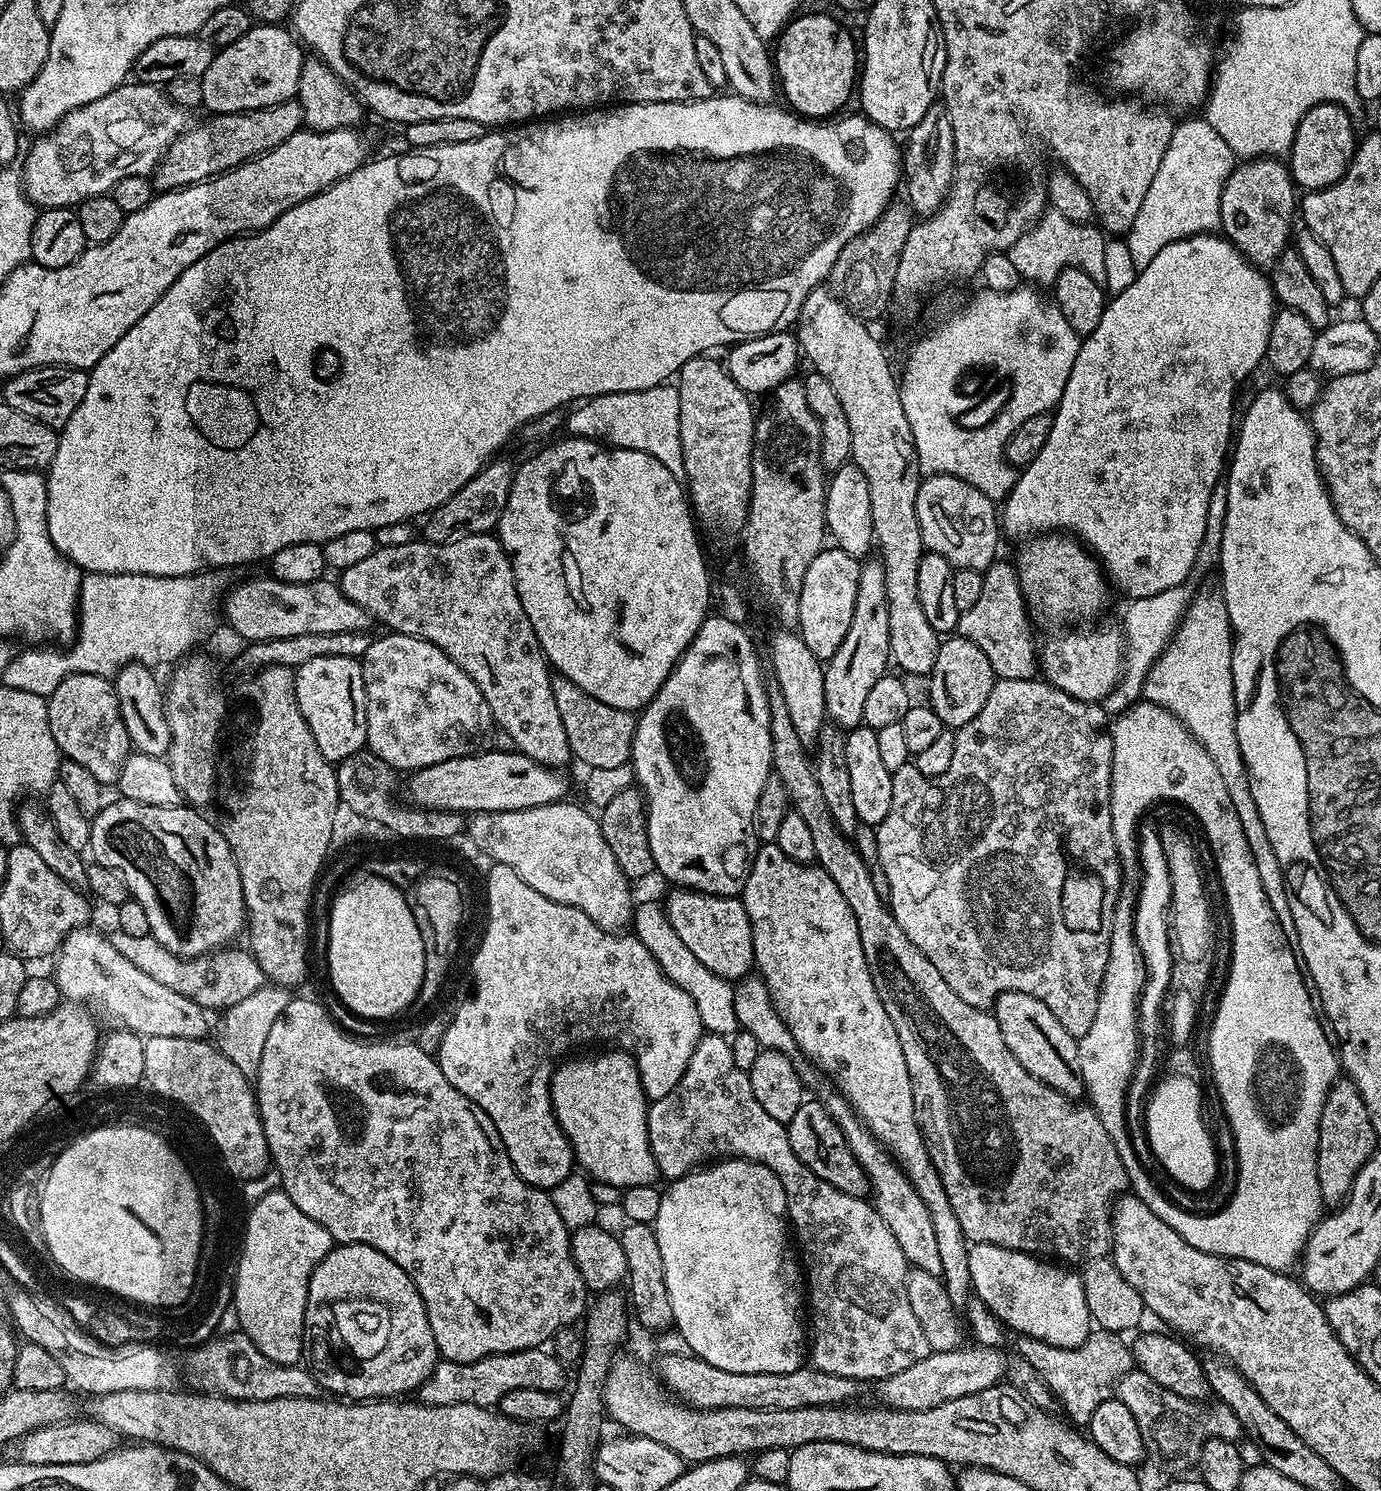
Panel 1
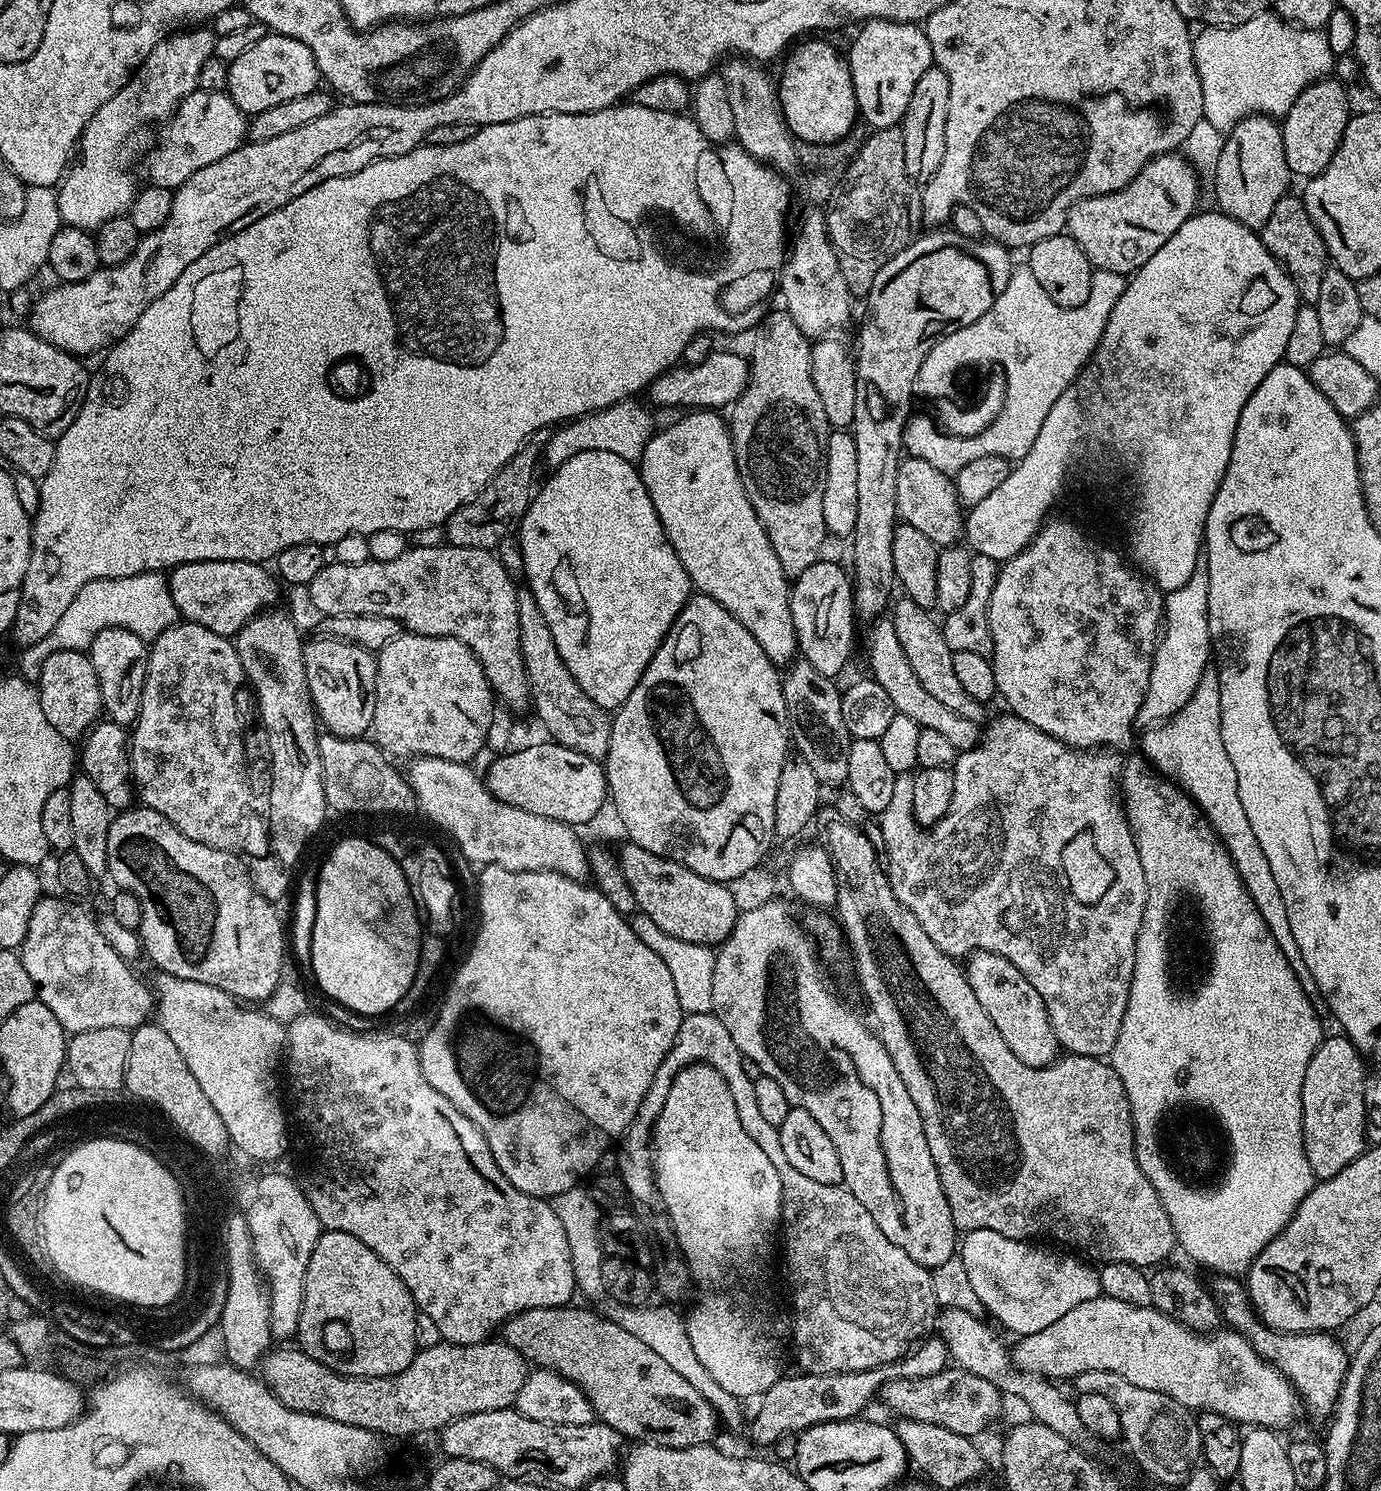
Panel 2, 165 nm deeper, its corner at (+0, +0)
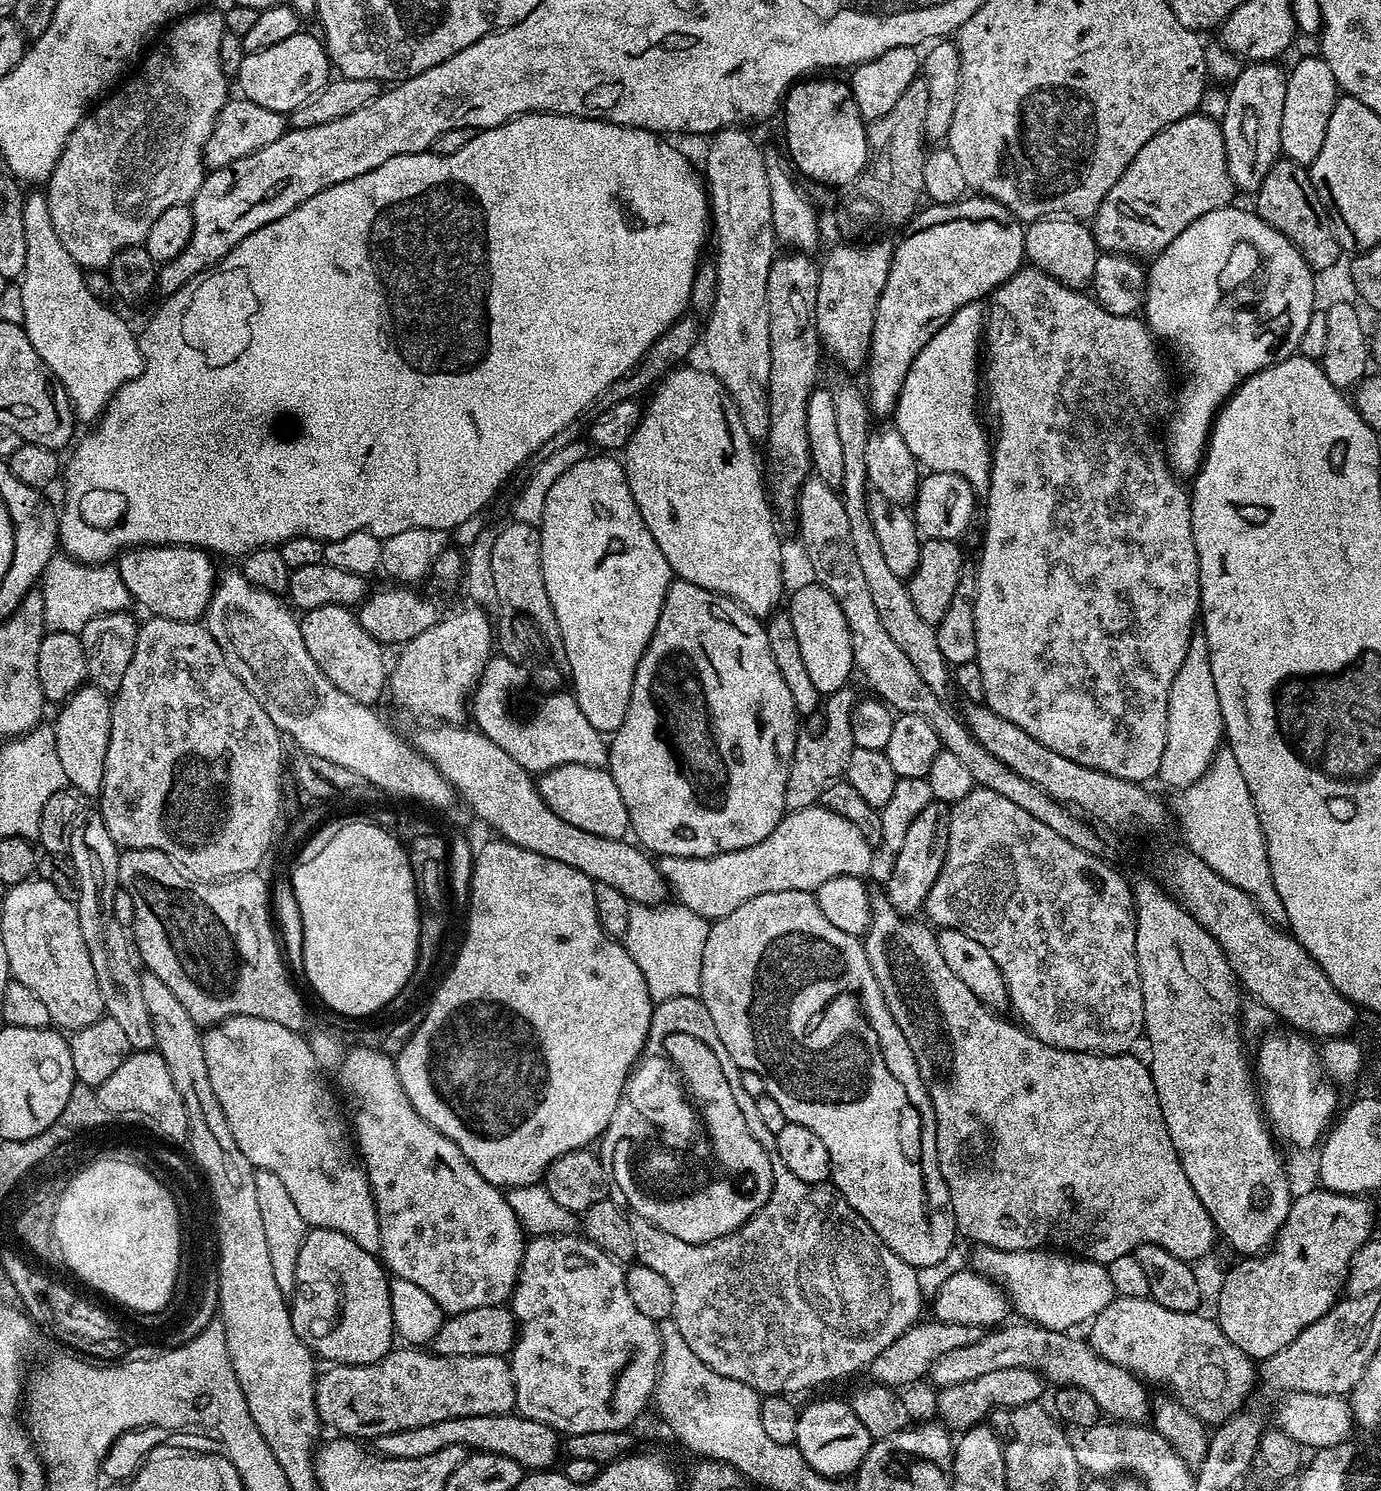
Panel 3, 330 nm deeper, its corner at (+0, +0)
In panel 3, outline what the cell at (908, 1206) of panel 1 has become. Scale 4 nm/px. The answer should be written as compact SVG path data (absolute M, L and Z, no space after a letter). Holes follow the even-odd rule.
M778 890L770 894L758 894L758 898L742 902L738 910L726 914L726 918L715 921L709 927L706 950L702 950L702 982L698 999L706 1006L706 1010L710 1010L714 1030L718 1038L722 1038L722 1046L726 1046L730 1058L734 1058L736 1067L741 1072L754 1070L754 1074L762 1074L766 1095L774 1098L778 1106L782 1106L782 1114L786 1114L788 1123L806 1126L806 1130L814 1130L814 1134L822 1138L826 1150L830 1150L831 1183L840 1197L872 1227L874 1234L882 1238L884 1245L894 1250L894 1254L898 1254L902 1262L917 1270L942 1263L951 1254L952 1243L958 1240L958 1233L950 1206L950 1190L946 1190L936 1149L934 1110L922 1074L918 1070L918 1062L914 1062L914 1050L910 1050L906 1034L898 1030L898 1022L894 1022L894 1014L890 1014L886 998L882 998L882 990L874 978L874 972L870 970L863 943L830 923L822 910L818 910L818 902L812 892Z

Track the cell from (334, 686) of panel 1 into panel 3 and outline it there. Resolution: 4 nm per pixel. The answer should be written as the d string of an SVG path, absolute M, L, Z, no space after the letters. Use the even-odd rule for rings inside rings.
M327 604L303 613L299 617L302 630L302 642L310 650L310 658L318 662L318 670L342 690L350 694L354 702L375 705L376 699L386 692L386 664L384 668L385 649L358 622L356 612L342 604Z

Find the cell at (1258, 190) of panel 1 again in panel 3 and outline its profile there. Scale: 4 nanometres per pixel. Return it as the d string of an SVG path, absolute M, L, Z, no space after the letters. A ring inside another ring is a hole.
M1252 62L1241 67L1236 79L1231 81L1227 89L1228 101L1226 102L1226 114L1222 117L1224 129L1224 145L1226 146L1226 162L1228 173L1232 179L1233 189L1240 188L1248 194L1255 194L1262 186L1262 178L1270 172L1270 166L1274 166L1281 159L1280 139L1282 138L1282 106L1286 106L1286 82L1288 81L1285 69L1279 68L1276 62Z

